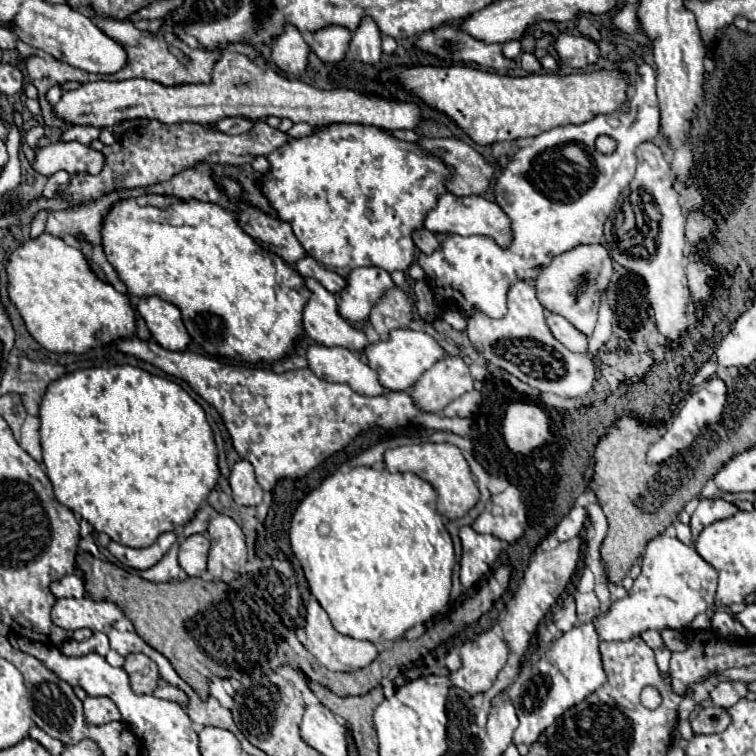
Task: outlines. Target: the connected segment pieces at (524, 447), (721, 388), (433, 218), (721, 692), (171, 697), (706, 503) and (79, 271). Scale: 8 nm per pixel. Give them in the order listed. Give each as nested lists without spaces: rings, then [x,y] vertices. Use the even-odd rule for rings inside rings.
[[[513,403],[507,407],[501,435],[509,451],[515,455],[529,455],[549,437],[549,419],[547,415],[531,403]]]
[[[711,377],[703,385],[699,385],[699,389],[695,393],[691,393],[689,399],[685,401],[685,405],[679,409],[679,413],[675,415],[667,433],[651,445],[651,449],[647,453],[647,461],[651,465],[657,465],[657,463],[663,463],[665,459],[669,459],[671,455],[675,455],[677,451],[687,449],[695,441],[695,437],[701,433],[701,427],[717,423],[721,419],[721,413],[723,413],[723,407],[725,407],[725,395],[727,395],[727,387],[719,377]]]
[[[443,193],[437,197],[437,205],[433,211],[425,217],[425,229],[433,233],[457,233],[457,235],[489,235],[499,245],[509,245],[511,233],[509,233],[509,217],[501,211],[501,207],[495,201],[489,201],[481,195],[465,195],[457,197],[451,193]]]
[[[725,681],[725,683],[719,683],[713,691],[711,691],[711,699],[713,699],[713,705],[717,707],[731,707],[735,705],[741,697],[747,695],[747,683],[743,681]]]
[[[169,683],[159,685],[153,695],[155,695],[155,697],[161,697],[161,699],[167,699],[167,701],[173,701],[173,703],[177,703],[177,705],[181,705],[181,707],[187,707],[187,705],[189,705],[187,693],[181,691],[181,689],[177,689],[175,685],[169,685]]]
[[[701,499],[695,513],[691,515],[691,533],[693,533],[693,539],[699,537],[699,533],[709,527],[711,523],[719,521],[719,519],[727,519],[731,515],[735,515],[737,507],[723,501],[723,499]]]
[[[41,233],[35,239],[29,237],[11,251],[7,257],[7,293],[31,337],[53,353],[85,353],[95,345],[107,345],[119,337],[135,335],[135,311],[129,307],[129,297],[115,291],[113,285],[99,281],[77,247],[49,233]]]

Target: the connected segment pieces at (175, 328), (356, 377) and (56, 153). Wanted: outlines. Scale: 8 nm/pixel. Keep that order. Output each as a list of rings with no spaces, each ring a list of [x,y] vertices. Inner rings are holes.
[[[145,297],[139,301],[137,311],[161,347],[173,351],[185,351],[189,347],[191,337],[181,321],[179,309],[173,303],[167,303],[159,297]]]
[[[313,343],[307,349],[307,361],[309,369],[325,381],[347,383],[353,391],[361,395],[383,393],[377,373],[347,347],[327,347]]]
[[[53,143],[41,149],[35,149],[35,161],[31,167],[41,175],[53,175],[57,171],[67,171],[69,175],[75,173],[89,173],[97,175],[105,165],[105,155],[95,151],[89,145],[81,143]]]

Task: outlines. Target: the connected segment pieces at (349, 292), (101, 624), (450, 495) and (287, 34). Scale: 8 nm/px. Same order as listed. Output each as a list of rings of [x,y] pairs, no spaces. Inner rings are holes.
[[[377,267],[353,269],[347,275],[345,289],[337,295],[339,297],[337,309],[339,309],[341,317],[345,317],[347,321],[353,321],[353,323],[367,321],[373,303],[381,297],[381,293],[385,289],[389,289],[393,285],[395,283],[391,281],[391,277],[385,269],[377,269]]]
[[[91,597],[81,599],[59,599],[51,609],[51,621],[67,631],[87,627],[91,631],[103,631],[123,617],[123,611],[109,601],[93,601]]]
[[[419,443],[419,445],[403,445],[403,447],[395,447],[395,449],[387,449],[385,465],[391,473],[409,471],[409,473],[419,475],[427,483],[431,483],[433,489],[437,491],[437,499],[439,499],[437,511],[441,515],[445,515],[447,519],[463,517],[479,499],[479,489],[471,477],[465,457],[451,443]]]
[[[285,25],[283,33],[275,37],[271,47],[271,57],[275,65],[293,75],[301,75],[307,67],[309,45],[303,41],[299,29],[295,25]]]

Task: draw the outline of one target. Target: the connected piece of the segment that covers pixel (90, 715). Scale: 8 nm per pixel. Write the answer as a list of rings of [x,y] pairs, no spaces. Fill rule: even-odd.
[[[87,697],[83,701],[83,709],[85,709],[87,721],[93,725],[105,725],[105,723],[121,719],[119,709],[107,697]]]

